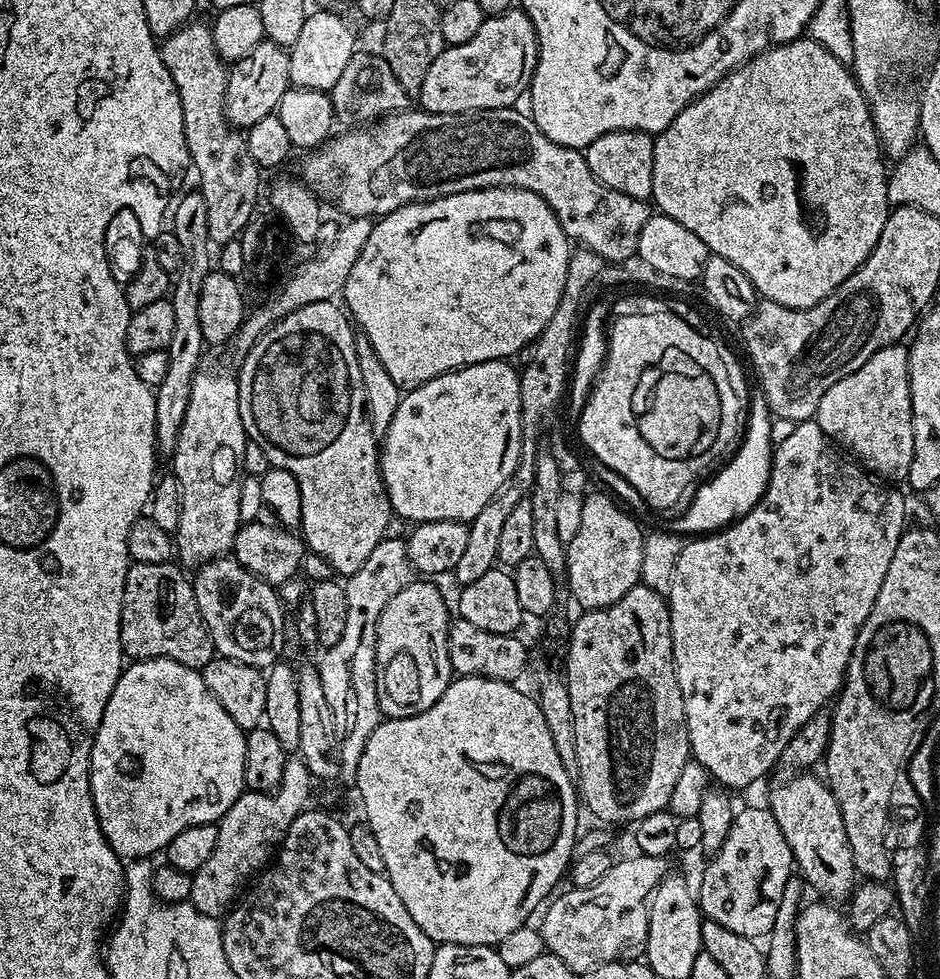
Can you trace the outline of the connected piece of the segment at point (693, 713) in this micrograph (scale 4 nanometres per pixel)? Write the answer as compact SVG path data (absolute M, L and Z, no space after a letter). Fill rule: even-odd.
M815 419L793 423L789 428L792 429L773 447L768 485L760 495L760 501L739 520L711 534L689 539L674 562L674 574L670 578L670 590L666 594L672 631L672 657L678 690L682 690L690 756L695 763L707 770L717 785L728 790L744 788L747 784L762 779L772 767L777 767L790 738L794 738L802 725L810 722L819 708L829 703L828 699L831 701L839 693L844 682L844 671L852 657L854 642L858 638L858 630L862 622L866 622L874 606L874 598L878 598L878 590L882 590L886 570L890 570L890 562L906 530L902 493L895 492L892 489L895 487L885 486L879 479L873 478L859 463L851 459L843 460L831 448L833 445L829 436L817 426Z

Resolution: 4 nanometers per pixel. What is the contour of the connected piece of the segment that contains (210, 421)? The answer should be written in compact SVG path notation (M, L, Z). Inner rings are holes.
M216 368L197 371L192 380L186 402L186 412L178 430L176 445L170 454L171 475L176 477L180 491L180 517L174 533L174 552L185 569L195 570L200 565L216 560L231 549L236 532L240 528L239 492L242 476L242 458L246 433L242 426L242 414L238 406L238 379Z

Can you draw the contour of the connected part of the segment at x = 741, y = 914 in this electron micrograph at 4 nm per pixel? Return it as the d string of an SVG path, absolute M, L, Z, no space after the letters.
M767 807L740 808L726 840L707 861L709 864L700 876L698 903L701 913L718 922L718 926L726 926L726 930L734 930L734 934L764 938L774 926L774 916L786 887L782 882L787 879L772 878L772 874L764 878L764 858L758 858L758 850L762 850L762 856L766 852L766 862L774 860L770 852L778 850L778 822L774 822L774 814Z

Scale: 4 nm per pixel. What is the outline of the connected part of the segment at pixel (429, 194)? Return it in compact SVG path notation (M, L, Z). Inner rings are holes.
M513 106L510 108L495 108L494 110L480 110L478 112L459 112L458 114L434 114L423 110L415 110L416 112L412 112L413 110L389 112L367 126L352 126L347 130L340 130L344 132L338 133L339 131L337 131L335 134L328 136L319 147L305 155L308 157L304 160L302 179L320 197L321 201L328 202L328 200L333 200L345 212L343 215L348 218L354 216L379 218L401 208L403 204L413 204L418 200L433 200L439 196L454 192L465 192L466 190L478 190L479 188L521 188L522 190L530 190L534 194L541 196L548 203L550 210L554 210L554 214L558 218L562 230L567 234L569 241L576 243L577 240L577 245L580 248L588 248L594 254L598 254L601 261L604 262L622 261L635 256L636 247L638 246L638 234L642 234L642 226L646 226L650 215L650 209L647 208L649 205L638 198L630 198L630 194L622 194L618 190L608 188L602 182L598 182L598 178L594 178L594 174L590 170L590 166L586 162L581 149L567 148L550 138L546 138L546 134L542 134L542 130L538 130L538 126L533 122L531 115L527 111L519 112L518 109L519 107Z

